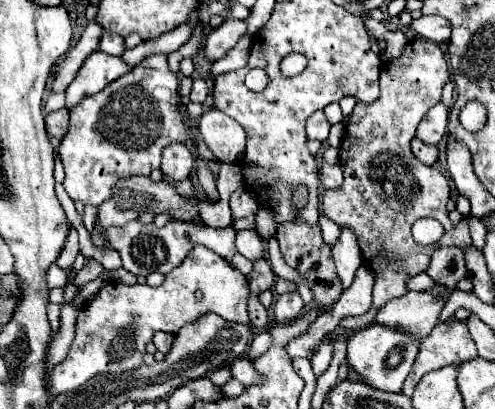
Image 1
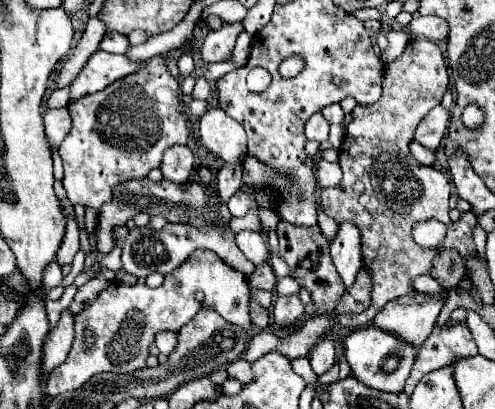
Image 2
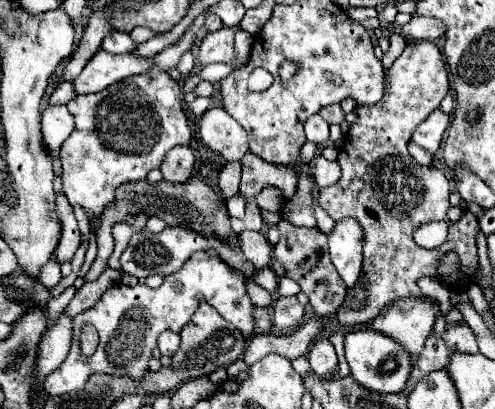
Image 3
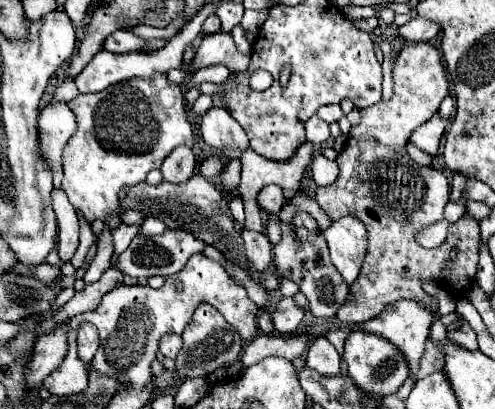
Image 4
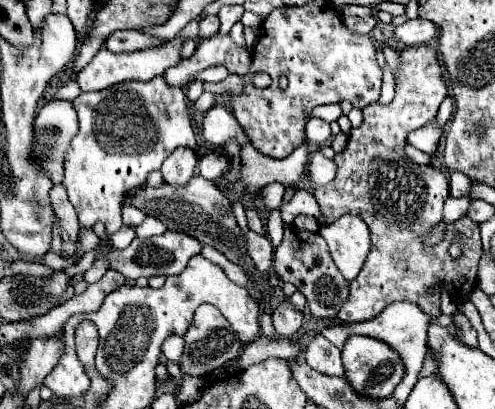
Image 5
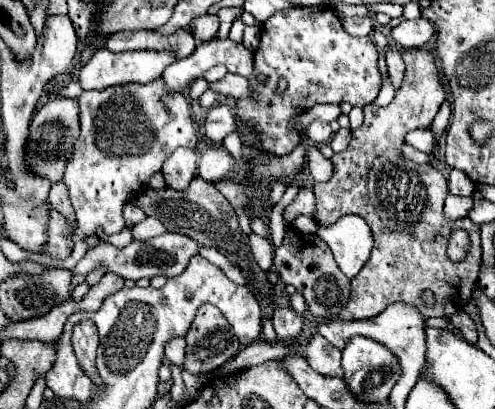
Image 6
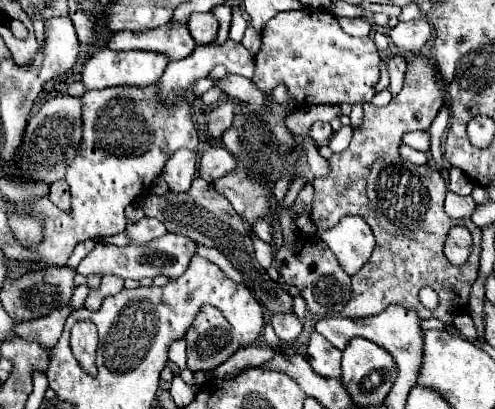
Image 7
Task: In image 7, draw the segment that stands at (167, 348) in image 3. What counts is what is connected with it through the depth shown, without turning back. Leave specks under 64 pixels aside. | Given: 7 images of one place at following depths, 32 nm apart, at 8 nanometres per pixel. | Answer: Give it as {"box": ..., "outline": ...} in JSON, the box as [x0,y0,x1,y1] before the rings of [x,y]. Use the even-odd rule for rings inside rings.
{"box":[168,338,186,370],"outline":[[[180,338],[172,344],[172,348],[168,352],[168,358],[170,358],[170,362],[178,364],[180,370],[186,368],[186,342],[184,342],[184,338]]]}

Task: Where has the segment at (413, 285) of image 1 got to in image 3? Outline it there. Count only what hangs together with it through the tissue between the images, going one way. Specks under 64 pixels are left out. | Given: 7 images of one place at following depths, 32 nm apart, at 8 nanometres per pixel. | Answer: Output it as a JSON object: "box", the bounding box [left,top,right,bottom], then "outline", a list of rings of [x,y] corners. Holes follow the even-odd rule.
{"box":[420,278,454,314],"outline":[[[420,278],[420,290],[424,292],[424,296],[438,300],[438,304],[442,306],[442,310],[448,314],[454,306],[450,302],[450,292],[446,290],[446,286],[442,286],[438,280],[432,278]]]}

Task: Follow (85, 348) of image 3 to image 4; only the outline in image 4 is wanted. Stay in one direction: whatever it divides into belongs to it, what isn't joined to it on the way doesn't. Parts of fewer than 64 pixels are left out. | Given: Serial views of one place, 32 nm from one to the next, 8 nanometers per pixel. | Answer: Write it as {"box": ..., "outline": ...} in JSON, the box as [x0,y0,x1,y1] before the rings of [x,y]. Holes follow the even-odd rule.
{"box":[77,322,99,363],"outline":[[[84,322],[77,335],[78,355],[83,362],[91,363],[99,347],[99,341],[97,328],[89,322]]]}

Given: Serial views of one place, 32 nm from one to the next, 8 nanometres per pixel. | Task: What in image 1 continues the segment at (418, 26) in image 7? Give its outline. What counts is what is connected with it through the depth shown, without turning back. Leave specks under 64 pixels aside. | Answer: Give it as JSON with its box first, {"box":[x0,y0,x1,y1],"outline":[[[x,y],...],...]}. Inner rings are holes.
{"box":[408,16,450,44],"outline":[[[420,16],[420,18],[412,20],[412,24],[408,28],[414,30],[416,36],[428,38],[436,44],[446,42],[450,36],[450,24],[442,16]]]}

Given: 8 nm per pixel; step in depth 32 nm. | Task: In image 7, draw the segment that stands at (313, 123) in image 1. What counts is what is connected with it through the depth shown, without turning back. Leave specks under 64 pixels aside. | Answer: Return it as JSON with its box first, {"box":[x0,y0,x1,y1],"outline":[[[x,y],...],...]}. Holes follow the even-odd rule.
{"box":[312,122,332,142],"outline":[[[316,122],[316,124],[312,124],[312,140],[314,142],[324,142],[324,140],[328,140],[332,136],[332,128],[330,128],[330,124],[326,124],[326,122]]]}

